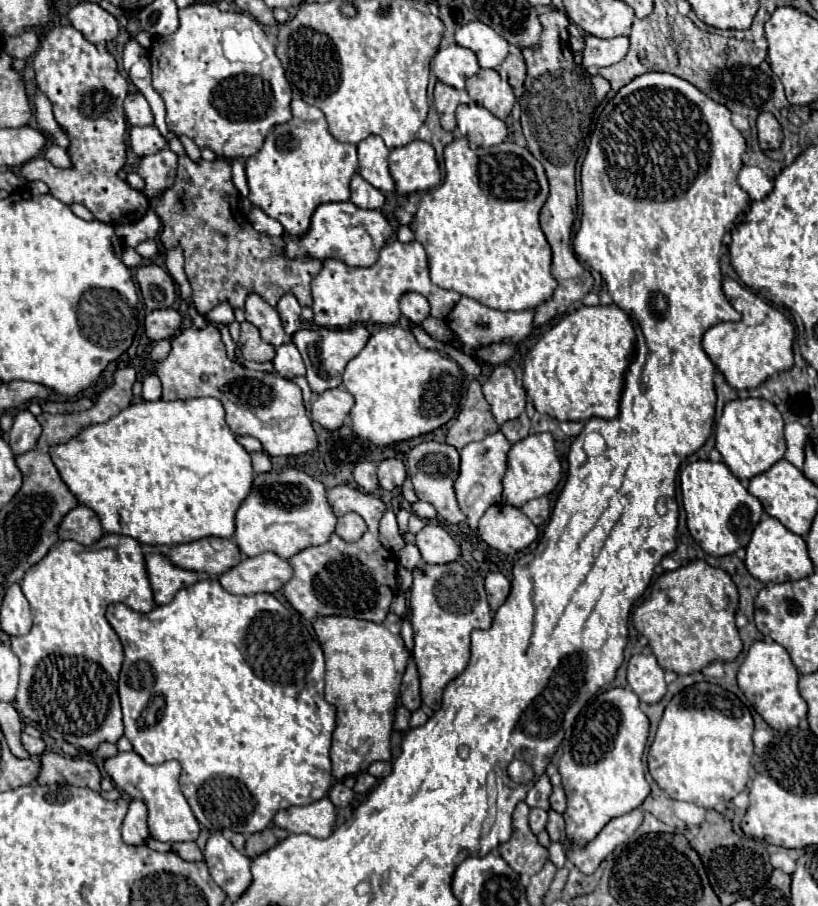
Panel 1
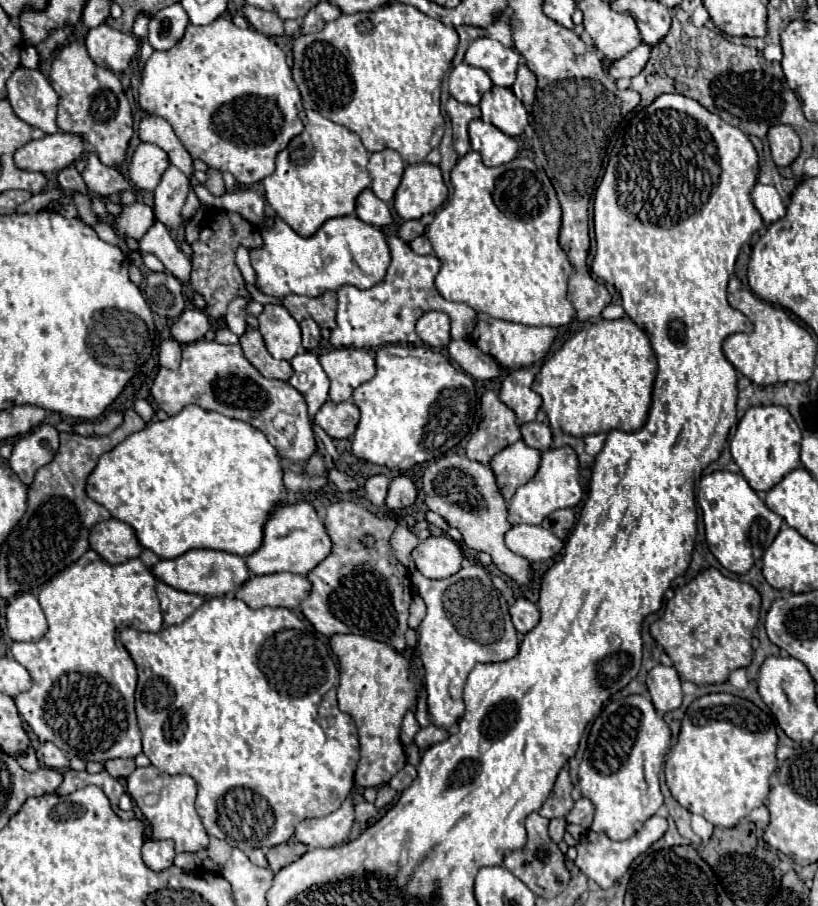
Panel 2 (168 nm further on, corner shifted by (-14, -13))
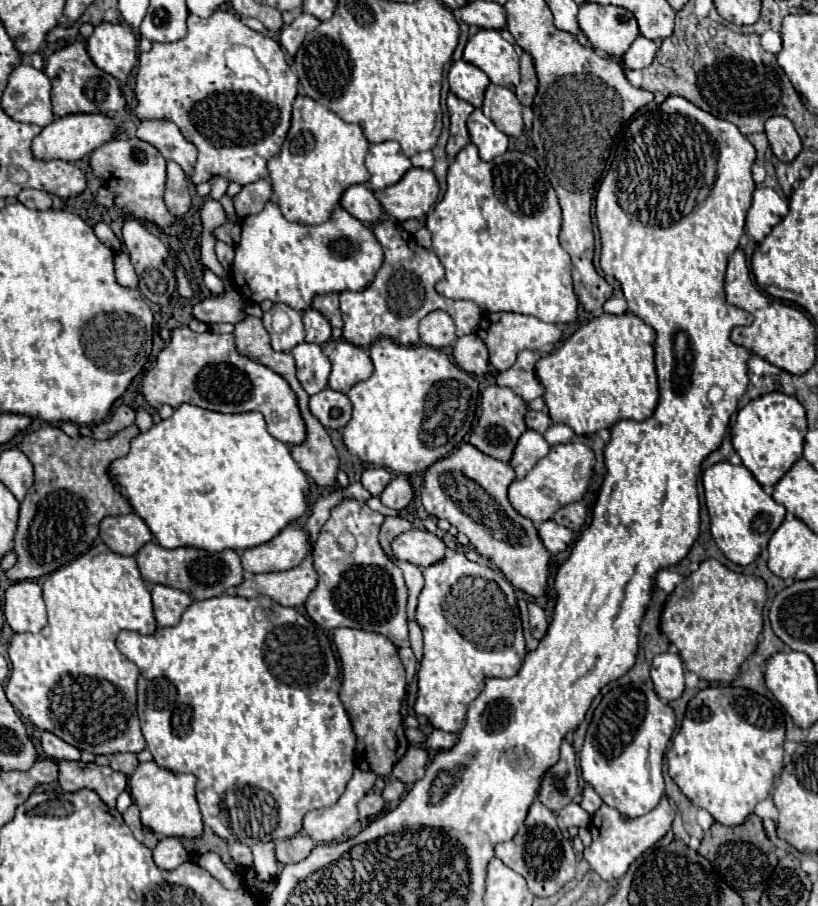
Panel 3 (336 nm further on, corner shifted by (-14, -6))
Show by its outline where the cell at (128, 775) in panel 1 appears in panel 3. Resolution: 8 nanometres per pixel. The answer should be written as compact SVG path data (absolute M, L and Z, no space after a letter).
M155 761L139 763L135 773L129 777L129 791L133 801L139 805L141 823L161 837L201 837L203 823L199 805L195 799L195 775L173 773L159 767Z

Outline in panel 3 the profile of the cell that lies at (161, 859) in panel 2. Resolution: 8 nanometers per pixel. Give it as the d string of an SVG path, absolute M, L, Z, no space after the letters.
M165 837L159 839L157 847L153 849L153 859L161 869L175 869L183 861L187 861L187 851L183 849L177 837Z

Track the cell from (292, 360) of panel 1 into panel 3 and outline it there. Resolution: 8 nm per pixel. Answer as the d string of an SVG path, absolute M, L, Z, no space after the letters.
M301 343L291 353L297 361L297 379L299 379L301 387L309 395L315 395L315 393L327 389L331 363L323 355L321 347L315 343Z

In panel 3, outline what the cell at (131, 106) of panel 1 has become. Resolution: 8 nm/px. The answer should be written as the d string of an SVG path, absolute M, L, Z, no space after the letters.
M145 119L137 127L137 137L151 143L159 149L159 153L167 161L175 161L185 171L187 179L191 181L195 173L195 161L197 161L197 149L191 141L183 137L179 127L173 121L167 119Z

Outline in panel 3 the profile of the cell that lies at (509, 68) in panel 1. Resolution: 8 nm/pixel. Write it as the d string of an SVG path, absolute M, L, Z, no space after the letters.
M523 53L521 55L521 83L515 89L517 97L523 105L531 105L533 97L537 93L537 75L535 75L535 67L533 67L533 59L531 55Z

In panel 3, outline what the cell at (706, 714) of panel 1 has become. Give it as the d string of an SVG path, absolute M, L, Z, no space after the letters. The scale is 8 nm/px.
M707 687L687 705L681 729L673 739L671 751L667 753L667 771L693 805L707 809L721 825L741 825L753 813L755 805L769 797L773 779L783 767L783 741L783 709L771 703L767 697L741 687Z

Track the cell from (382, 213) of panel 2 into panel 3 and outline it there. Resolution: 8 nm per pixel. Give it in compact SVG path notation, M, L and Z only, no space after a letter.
M353 185L349 187L341 197L341 207L347 209L351 215L355 215L363 223L377 223L383 207L373 195L373 191L367 185Z

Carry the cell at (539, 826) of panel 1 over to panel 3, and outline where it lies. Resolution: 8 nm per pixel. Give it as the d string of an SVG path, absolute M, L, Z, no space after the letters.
M569 803L567 807L563 807L557 813L557 823L561 829L569 829L569 827L587 827L591 821L591 815L587 815L579 805Z

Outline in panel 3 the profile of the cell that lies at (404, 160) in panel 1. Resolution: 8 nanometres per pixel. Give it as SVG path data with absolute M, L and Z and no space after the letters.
M411 167L401 181L387 189L375 191L375 197L383 209L397 221L419 219L423 221L439 195L439 183L433 171L423 167Z

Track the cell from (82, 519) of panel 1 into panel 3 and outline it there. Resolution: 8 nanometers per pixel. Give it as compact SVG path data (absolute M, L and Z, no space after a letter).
M135 513L105 517L99 523L99 537L113 553L119 555L137 555L139 549L153 539L149 527L147 525L143 527L143 519L137 517Z

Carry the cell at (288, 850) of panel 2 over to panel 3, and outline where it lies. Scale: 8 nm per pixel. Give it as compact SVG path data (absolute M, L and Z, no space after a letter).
M299 833L295 837L275 841L275 855L277 855L277 861L283 865L297 863L297 861L305 859L313 847L315 847L315 841L303 833Z

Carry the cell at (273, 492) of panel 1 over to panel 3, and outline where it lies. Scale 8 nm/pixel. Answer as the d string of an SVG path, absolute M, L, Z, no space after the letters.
M291 523L269 543L245 549L241 553L241 561L243 569L249 573L287 571L297 567L311 551L311 535L305 529L297 527L297 523Z

